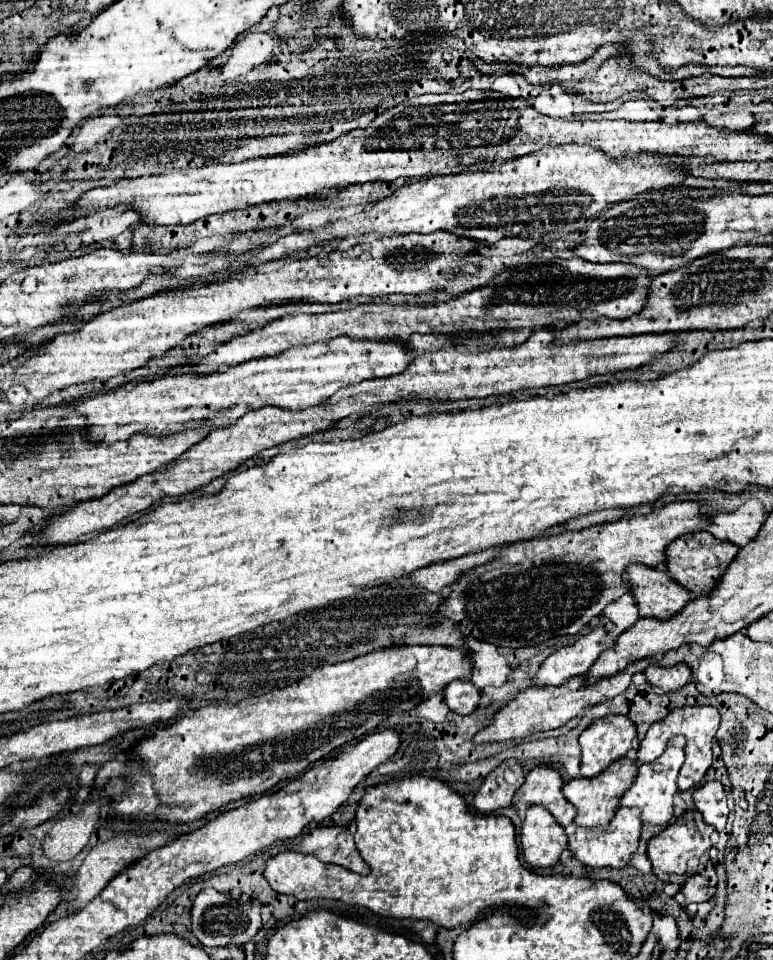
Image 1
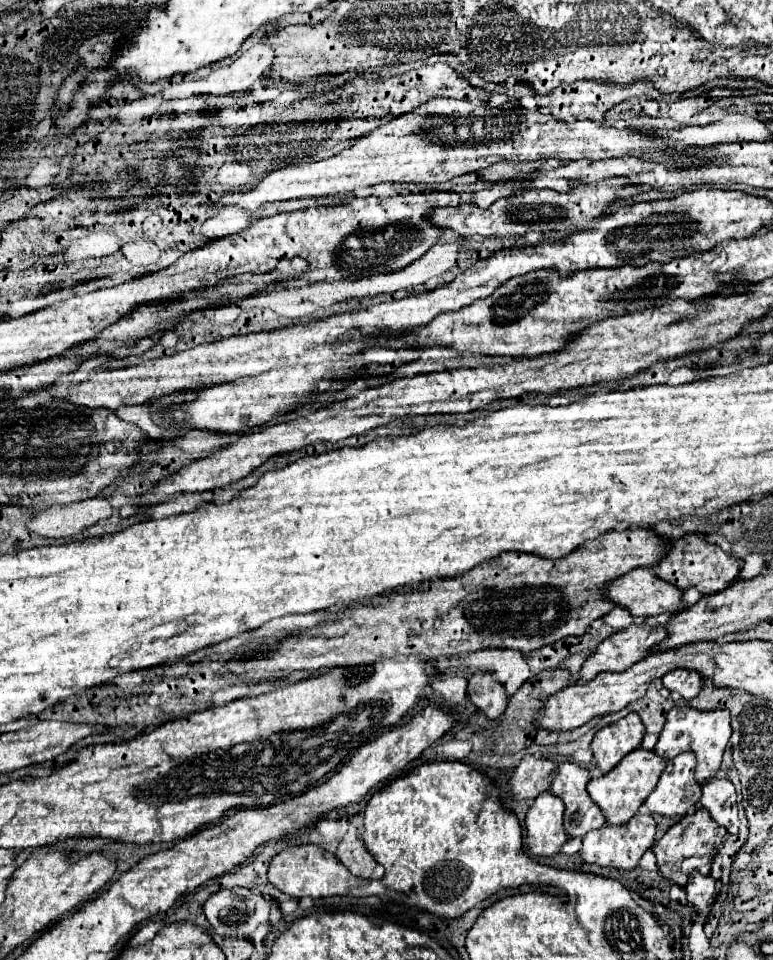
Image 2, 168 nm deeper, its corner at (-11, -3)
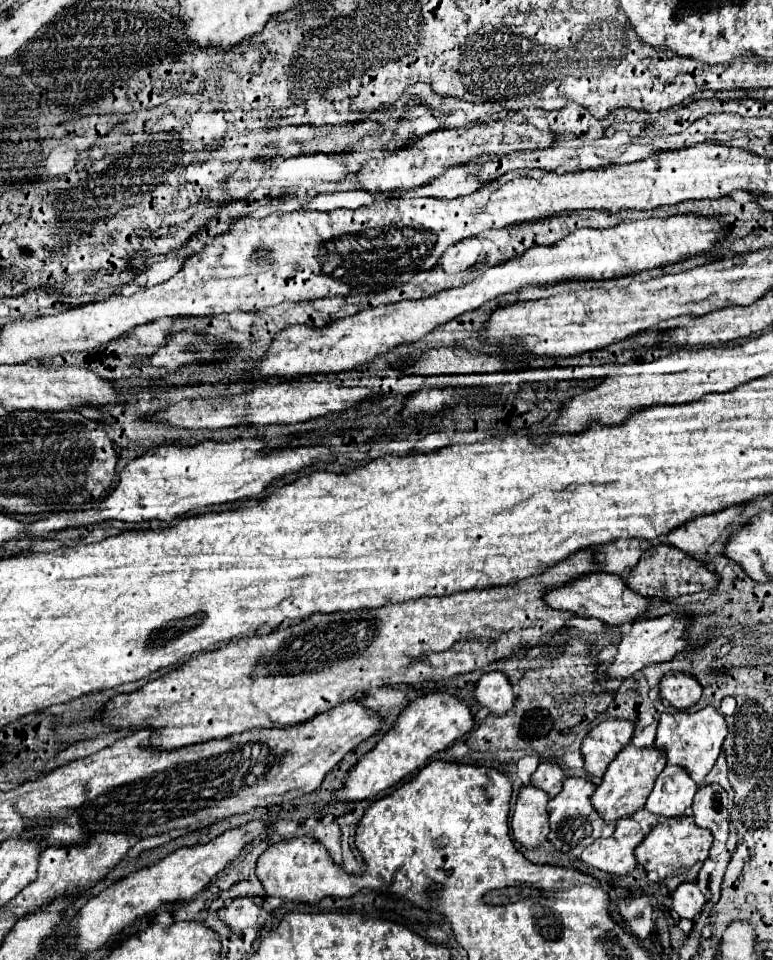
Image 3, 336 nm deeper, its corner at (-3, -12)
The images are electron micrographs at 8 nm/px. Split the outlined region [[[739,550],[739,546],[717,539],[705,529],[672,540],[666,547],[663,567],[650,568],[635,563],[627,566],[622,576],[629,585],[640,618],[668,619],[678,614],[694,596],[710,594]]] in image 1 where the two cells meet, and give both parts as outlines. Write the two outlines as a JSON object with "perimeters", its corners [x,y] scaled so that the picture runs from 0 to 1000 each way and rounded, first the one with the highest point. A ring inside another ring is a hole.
{"perimeters":[[[[915,552],[893,554],[869,563],[860,574],[860,589],[864,600],[869,604],[877,606],[880,610],[885,610],[899,622],[918,619],[925,613],[931,601],[940,594],[942,589],[952,581],[956,569],[951,569],[939,563],[922,559]]],[[[815,588],[805,598],[821,624],[828,644],[860,646],[872,642],[897,624],[898,620],[864,600],[859,591]]]]}

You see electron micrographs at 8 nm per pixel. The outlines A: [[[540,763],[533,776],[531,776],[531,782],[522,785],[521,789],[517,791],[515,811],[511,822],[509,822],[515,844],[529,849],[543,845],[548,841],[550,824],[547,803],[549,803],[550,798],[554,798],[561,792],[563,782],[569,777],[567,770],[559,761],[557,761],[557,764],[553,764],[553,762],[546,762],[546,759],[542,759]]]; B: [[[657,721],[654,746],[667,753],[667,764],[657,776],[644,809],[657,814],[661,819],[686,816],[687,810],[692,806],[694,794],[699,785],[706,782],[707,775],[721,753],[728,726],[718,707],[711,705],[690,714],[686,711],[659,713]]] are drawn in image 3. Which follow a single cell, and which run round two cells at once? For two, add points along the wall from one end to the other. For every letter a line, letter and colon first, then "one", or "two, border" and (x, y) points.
A: two, border (530, 783), (533, 782), (538, 785), (550, 797)
B: two, border (667, 764), (680, 765), (698, 785)

